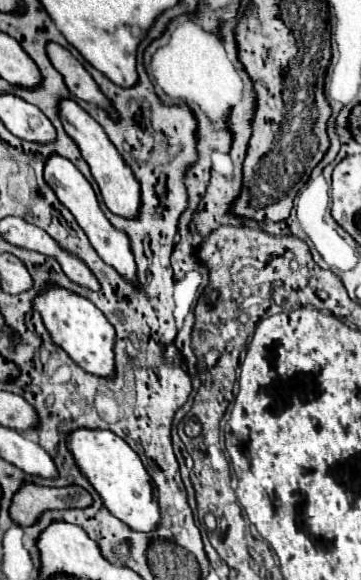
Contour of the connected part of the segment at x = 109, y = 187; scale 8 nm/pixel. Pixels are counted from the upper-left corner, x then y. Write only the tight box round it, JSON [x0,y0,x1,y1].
[59,99,139,217]

